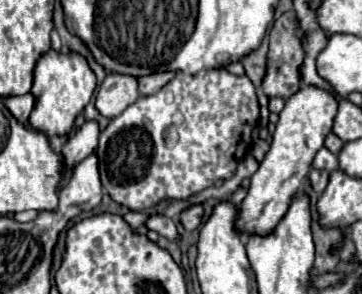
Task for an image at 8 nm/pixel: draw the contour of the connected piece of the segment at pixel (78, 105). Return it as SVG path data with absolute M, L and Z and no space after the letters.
M49 49L35 67L35 79L33 79L33 89L31 89L35 105L29 115L29 125L35 131L45 133L47 139L69 135L73 131L73 123L77 115L83 113L83 107L91 101L95 85L97 85L95 75L81 55L77 53L61 55Z

